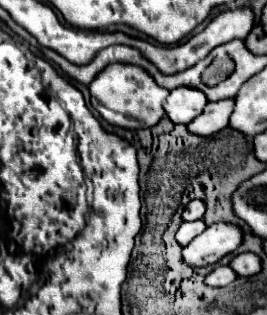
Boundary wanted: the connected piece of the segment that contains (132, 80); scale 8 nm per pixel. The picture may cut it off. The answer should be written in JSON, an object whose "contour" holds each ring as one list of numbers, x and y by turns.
{"contour":[[110,64,104,68,96,80,92,80,90,88,90,104,98,114,112,126,126,128,126,130,140,130,152,128,164,116,164,100,168,98,168,90,160,88,146,70,132,64]]}

